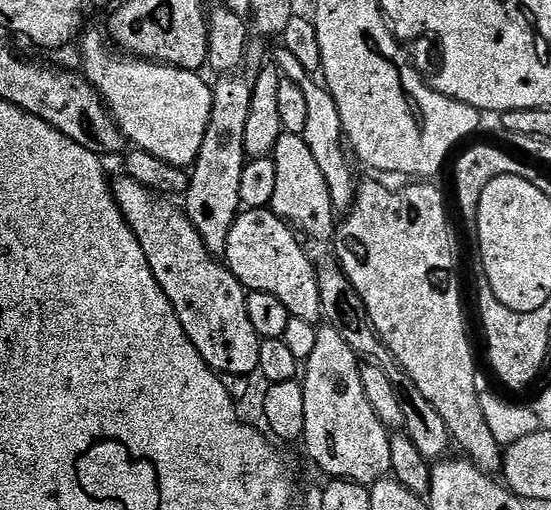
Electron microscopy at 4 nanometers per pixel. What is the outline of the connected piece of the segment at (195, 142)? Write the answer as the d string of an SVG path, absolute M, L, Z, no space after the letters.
M86 30L80 36L81 63L83 74L93 88L101 94L109 114L117 122L126 140L134 148L153 154L165 163L179 168L192 168L199 157L199 149L203 149L203 133L207 133L207 125L213 112L213 88L196 71L184 71L178 67L170 67L167 63L155 63L147 59L138 59L122 53L111 46L110 40L97 31Z

